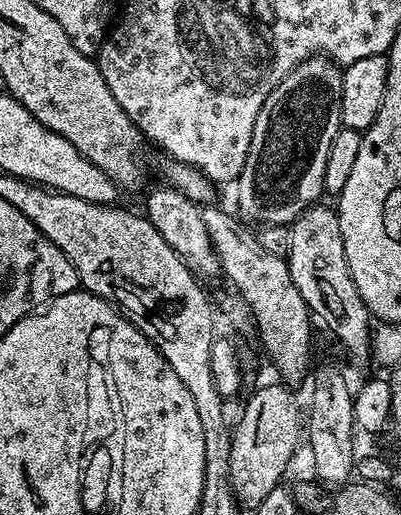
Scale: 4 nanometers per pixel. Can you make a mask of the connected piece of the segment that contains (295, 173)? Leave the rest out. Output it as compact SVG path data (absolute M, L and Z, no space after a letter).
M305 59L292 69L292 73L288 73L288 77L284 77L284 81L280 81L280 85L276 85L276 89L272 89L272 93L268 93L268 101L264 101L260 113L256 113L256 125L252 125L252 145L248 145L244 169L236 180L237 214L243 220L257 225L289 225L321 200L318 198L323 197L325 192L329 150L336 141L338 131L343 128L340 113L342 73L343 68L332 59Z

